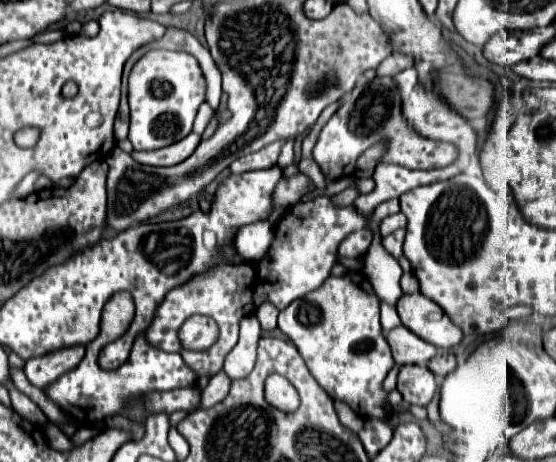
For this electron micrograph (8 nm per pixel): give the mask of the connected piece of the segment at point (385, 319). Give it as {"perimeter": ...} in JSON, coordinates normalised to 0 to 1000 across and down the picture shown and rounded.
{"perimeter":[[[687,656],[687,716],[691,716],[691,725],[698,725],[701,712],[709,712],[716,703],[719,703],[719,686],[716,686],[712,665]]]}

